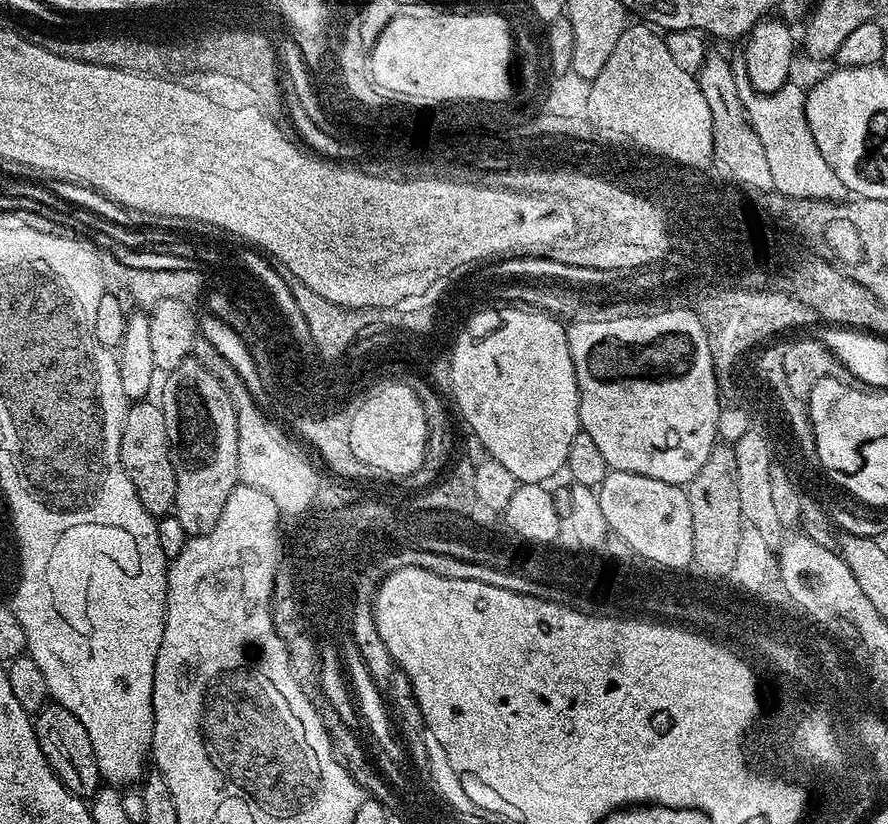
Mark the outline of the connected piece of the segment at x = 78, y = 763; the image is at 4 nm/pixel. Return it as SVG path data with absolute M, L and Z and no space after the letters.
M49 702L35 713L34 727L38 746L57 778L75 796L93 797L102 787L102 781L98 762L94 758L94 746L90 746L90 734L86 734L86 726L82 726L82 722L78 722L78 718L74 718L74 714L70 714L70 710L66 710L66 706Z

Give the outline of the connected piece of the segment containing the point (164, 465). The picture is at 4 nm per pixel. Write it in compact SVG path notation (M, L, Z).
M151 399L135 401L129 407L122 426L122 446L120 457L122 466L128 471L130 482L134 482L134 490L138 490L138 498L142 506L151 516L157 518L169 515L176 507L176 491L178 482L174 478L174 462L168 449L166 434L166 418L159 403Z

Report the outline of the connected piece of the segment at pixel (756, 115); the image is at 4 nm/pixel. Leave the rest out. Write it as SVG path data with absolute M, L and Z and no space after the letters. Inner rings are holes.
M736 54L736 57L733 55L730 63L738 98L742 100L744 112L752 129L765 147L770 174L774 179L773 189L783 195L804 201L843 201L849 195L848 188L842 186L838 174L830 170L830 162L822 158L822 150L818 150L818 142L814 142L814 134L810 132L806 116L805 89L803 87L800 89L795 82L789 82L774 93L758 93L748 78L743 55Z

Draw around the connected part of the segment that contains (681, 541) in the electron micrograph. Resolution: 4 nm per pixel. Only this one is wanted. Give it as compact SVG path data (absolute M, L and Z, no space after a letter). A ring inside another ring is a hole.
M609 471L596 492L606 514L609 529L628 545L633 553L664 568L684 568L693 563L694 529L690 502L679 484L667 484L642 474Z

